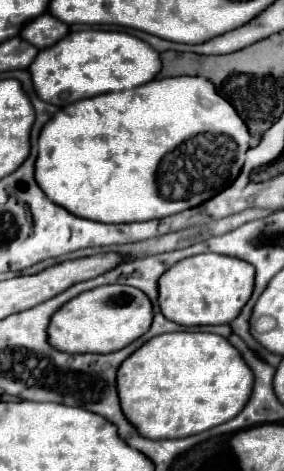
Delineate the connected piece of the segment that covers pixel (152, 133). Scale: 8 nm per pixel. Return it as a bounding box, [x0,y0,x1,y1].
[36,76,250,224]

